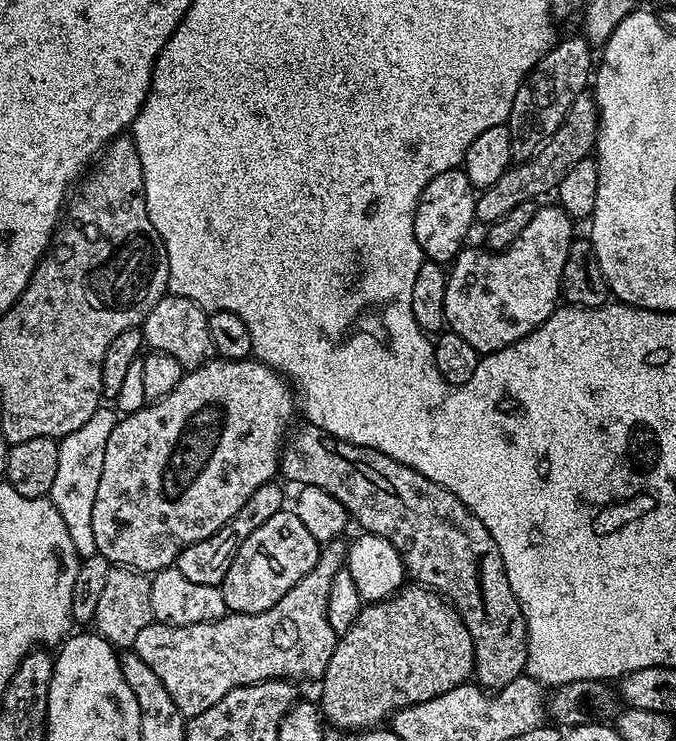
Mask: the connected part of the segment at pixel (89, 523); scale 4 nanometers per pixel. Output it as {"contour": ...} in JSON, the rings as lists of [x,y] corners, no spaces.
{"contour":[[[107,406],[96,408],[94,414],[70,435],[61,437],[58,452],[58,473],[49,492],[48,498],[62,516],[75,550],[81,559],[97,555],[97,543],[94,540],[93,508],[98,488],[98,479],[102,474],[105,458],[106,441],[114,430],[118,419],[117,411]]]}

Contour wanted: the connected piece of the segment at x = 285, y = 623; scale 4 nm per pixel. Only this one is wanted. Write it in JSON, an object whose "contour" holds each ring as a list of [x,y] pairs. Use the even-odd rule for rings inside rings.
{"contour":[[[340,538],[327,541],[320,549],[318,562],[314,562],[314,570],[310,570],[310,574],[303,576],[290,591],[278,598],[278,602],[274,602],[270,610],[262,610],[258,614],[233,612],[214,622],[202,622],[194,626],[153,622],[146,626],[146,630],[138,633],[134,651],[138,658],[142,658],[142,662],[146,662],[146,666],[150,666],[150,670],[154,670],[154,674],[158,674],[158,678],[162,678],[162,686],[166,686],[170,698],[174,698],[174,706],[178,706],[178,710],[186,718],[202,714],[202,710],[210,710],[210,706],[226,698],[230,690],[247,684],[285,678],[293,681],[319,681],[330,662],[330,654],[334,654],[338,639],[336,631],[330,626],[328,595],[330,586],[334,583],[334,574],[338,574],[338,570],[345,567],[345,564],[345,541]]]}

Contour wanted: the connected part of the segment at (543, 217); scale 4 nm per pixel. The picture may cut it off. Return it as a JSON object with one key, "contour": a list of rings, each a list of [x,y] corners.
{"contour":[[[540,206],[530,226],[509,248],[461,248],[447,269],[445,325],[466,338],[476,352],[487,354],[518,342],[546,322],[562,300],[562,266],[566,266],[566,254],[574,239],[572,227],[574,221],[563,208]]]}

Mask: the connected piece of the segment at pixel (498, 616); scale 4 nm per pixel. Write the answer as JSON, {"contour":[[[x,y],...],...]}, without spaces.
{"contour":[[[304,422],[301,425],[296,433],[293,431],[285,439],[280,450],[279,475],[293,480],[296,486],[318,486],[318,490],[334,494],[334,498],[338,498],[338,502],[342,502],[342,506],[348,511],[349,517],[355,523],[357,520],[367,535],[386,538],[386,542],[390,542],[390,546],[398,550],[405,573],[411,579],[413,576],[417,585],[439,592],[454,605],[470,630],[470,638],[474,642],[474,680],[481,688],[489,693],[497,692],[502,690],[502,686],[510,686],[514,678],[525,675],[528,657],[526,618],[514,590],[510,590],[502,554],[498,550],[498,542],[490,538],[490,530],[482,526],[480,519],[453,492],[438,486],[438,482],[430,482],[430,478],[418,474],[418,470],[373,448],[334,438],[326,434],[326,430],[313,424]]]}

